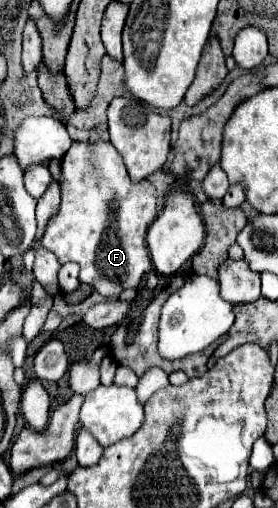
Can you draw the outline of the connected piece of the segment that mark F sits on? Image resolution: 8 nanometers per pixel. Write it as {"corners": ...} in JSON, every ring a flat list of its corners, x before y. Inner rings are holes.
{"corners":[[85,140,85,142,71,144,67,154,61,158,59,188,61,188,61,204,45,228,41,246,53,252,59,264,67,264,67,262,79,264,81,266,79,280,91,284,105,298,117,298,121,290,139,286,143,274,151,270,145,238,147,238,147,228,157,218,155,188,147,180,133,184,121,156,105,140,97,140,97,142]]}

